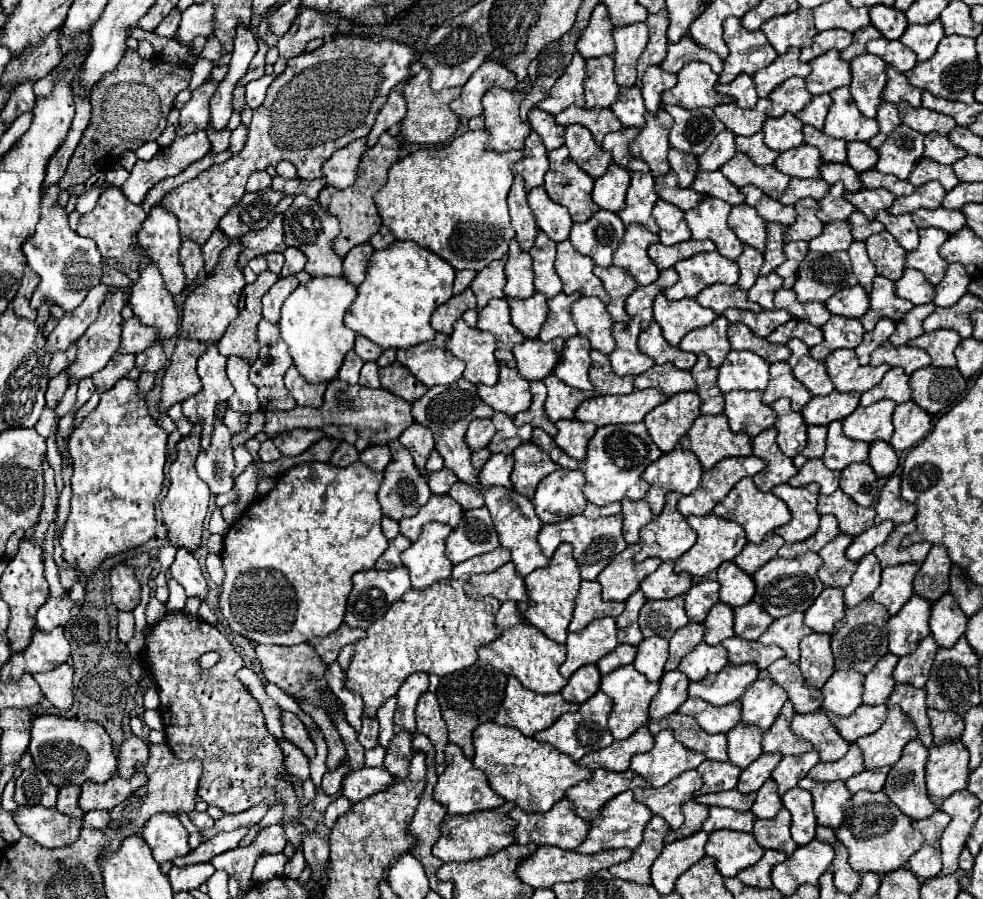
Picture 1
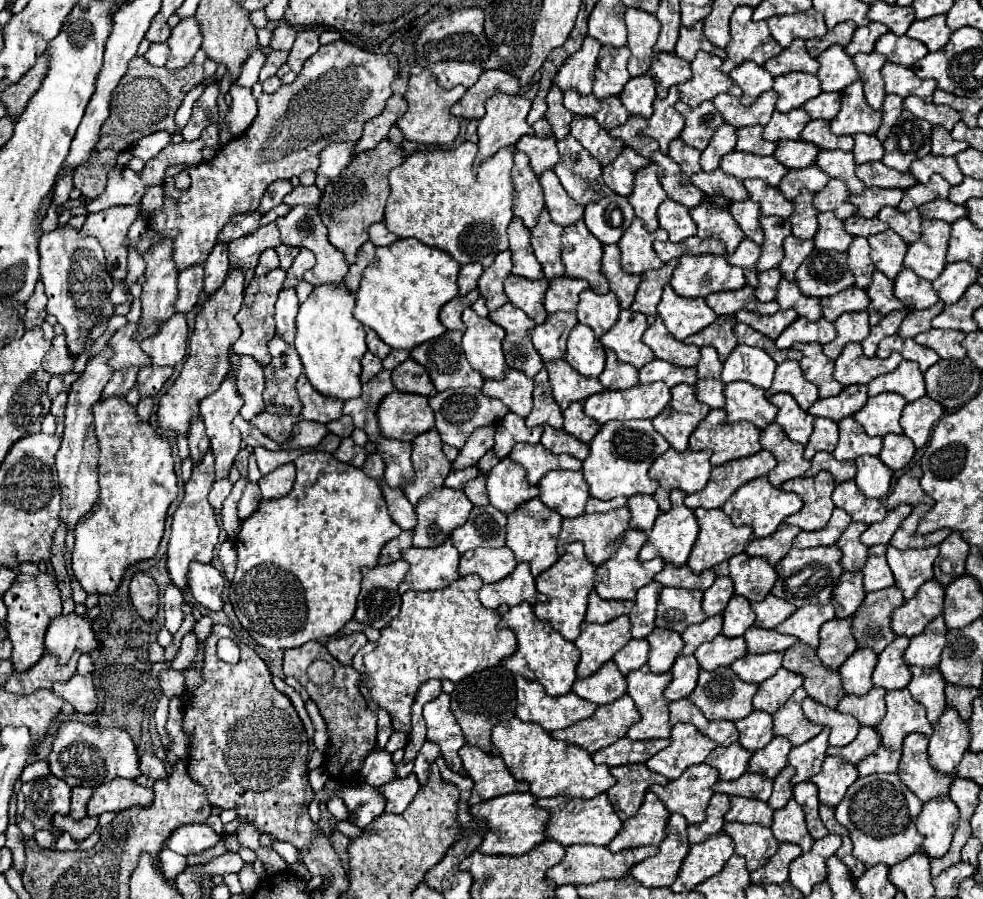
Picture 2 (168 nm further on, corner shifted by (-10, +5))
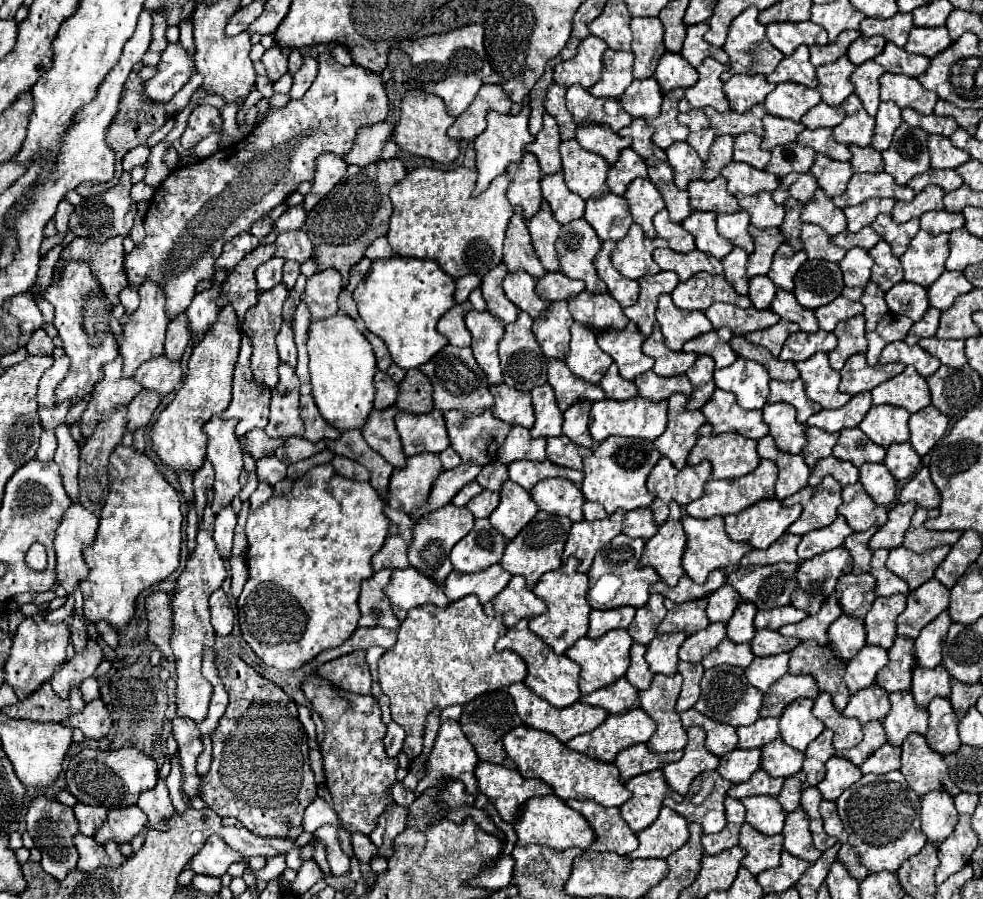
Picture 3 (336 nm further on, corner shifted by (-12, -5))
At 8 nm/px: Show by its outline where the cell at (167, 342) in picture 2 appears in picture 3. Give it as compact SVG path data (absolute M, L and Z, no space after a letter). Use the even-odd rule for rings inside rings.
M160 355L158 359L150 359L142 363L134 373L134 379L144 389L154 389L160 395L168 395L182 379L180 361L172 361L172 359L166 359L166 355Z

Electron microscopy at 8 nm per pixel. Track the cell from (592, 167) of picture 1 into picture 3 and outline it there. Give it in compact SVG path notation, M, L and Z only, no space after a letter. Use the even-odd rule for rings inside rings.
M580 123L576 129L576 141L582 149L604 157L610 165L616 163L622 149L630 147L628 137L618 137L610 127L598 123Z

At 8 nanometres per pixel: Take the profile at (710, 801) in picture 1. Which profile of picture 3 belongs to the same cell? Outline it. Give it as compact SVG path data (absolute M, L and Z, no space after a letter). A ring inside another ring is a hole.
M758 769L748 781L738 783L738 785L732 785L728 797L734 797L734 799L754 797L754 795L776 797L780 793L780 789L782 789L782 783L784 783L784 779L774 779L766 771Z

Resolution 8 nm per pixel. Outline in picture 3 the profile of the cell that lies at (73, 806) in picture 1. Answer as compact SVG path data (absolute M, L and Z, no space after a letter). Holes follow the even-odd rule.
M78 801L74 805L74 815L76 815L76 821L78 821L80 833L92 837L96 827L100 827L100 823L106 819L106 807L92 807L92 805Z

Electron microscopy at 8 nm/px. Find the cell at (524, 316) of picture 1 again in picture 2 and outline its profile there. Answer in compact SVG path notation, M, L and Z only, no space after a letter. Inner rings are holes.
M508 275L504 281L504 293L508 295L510 303L520 307L524 313L528 313L534 323L546 321L546 309L544 309L544 293L548 289L548 279L526 279L518 275Z

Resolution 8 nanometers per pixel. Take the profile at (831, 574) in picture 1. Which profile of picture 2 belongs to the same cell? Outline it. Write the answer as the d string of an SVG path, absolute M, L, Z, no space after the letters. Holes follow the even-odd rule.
M850 523L842 537L838 539L838 549L842 551L842 567L844 571L860 571L868 557L868 547L860 543L860 535L866 531L864 523Z

